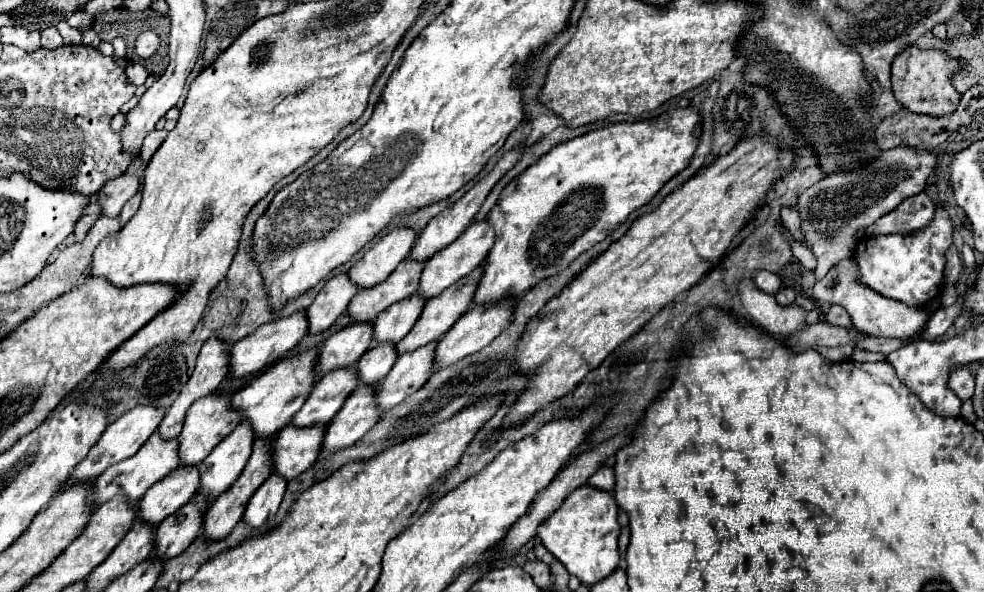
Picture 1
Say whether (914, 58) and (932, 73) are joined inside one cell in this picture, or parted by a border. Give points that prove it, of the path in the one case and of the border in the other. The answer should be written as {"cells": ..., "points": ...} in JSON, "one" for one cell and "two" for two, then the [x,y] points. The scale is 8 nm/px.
{"cells":"one","points":[[932,65]]}

